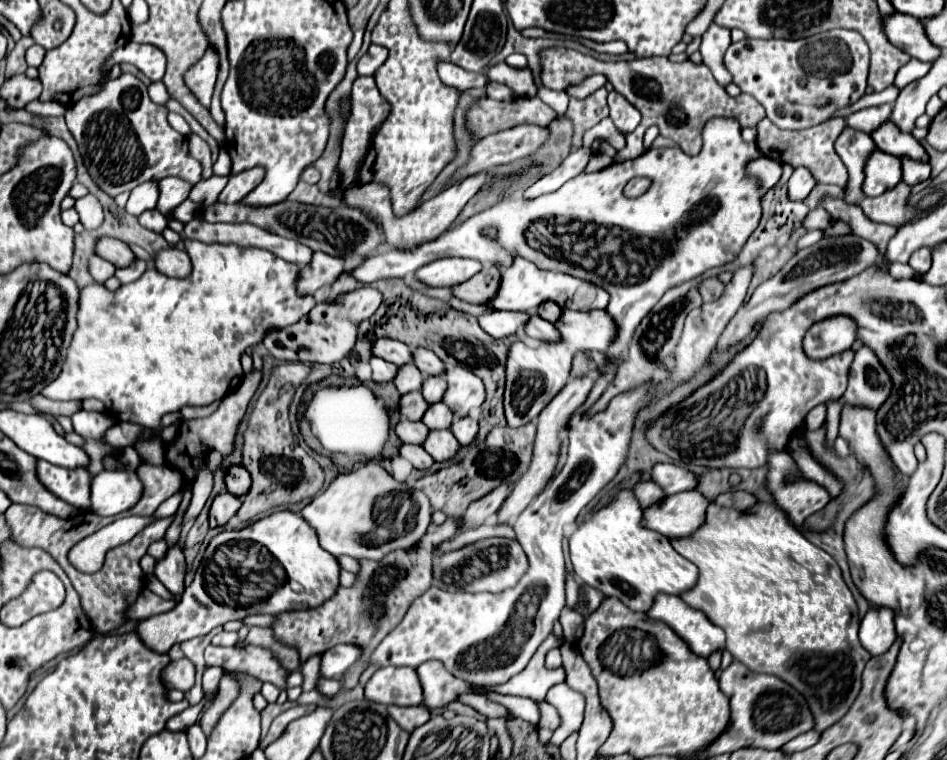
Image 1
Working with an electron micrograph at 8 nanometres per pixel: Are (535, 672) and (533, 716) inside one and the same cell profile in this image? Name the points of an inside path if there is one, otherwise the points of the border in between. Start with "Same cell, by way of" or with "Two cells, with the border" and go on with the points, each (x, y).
Two cells, with the border (483, 694), (483, 692), (496, 692), (497, 694), (502, 695), (515, 695), (530, 698), (531, 700), (534, 700), (538, 703)

